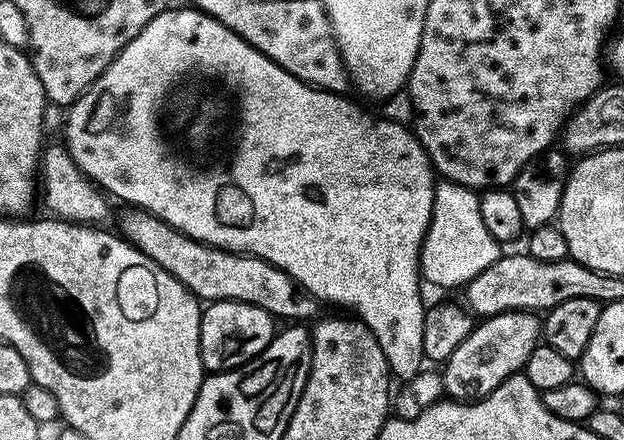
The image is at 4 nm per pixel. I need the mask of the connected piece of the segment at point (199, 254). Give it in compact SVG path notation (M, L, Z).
M128 207L123 211L119 232L140 253L145 253L167 273L174 275L174 279L181 281L201 302L245 301L262 307L262 311L274 319L285 317L288 323L304 323L306 319L313 320L318 315L319 301L290 275L286 275L286 271L274 267L266 259L204 245L178 232L145 209Z

